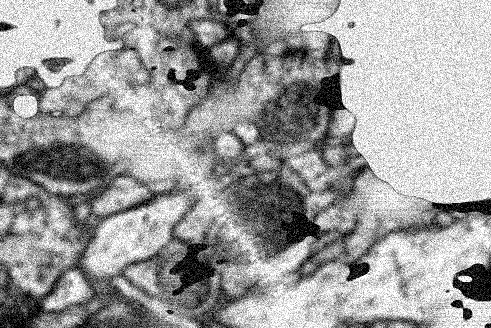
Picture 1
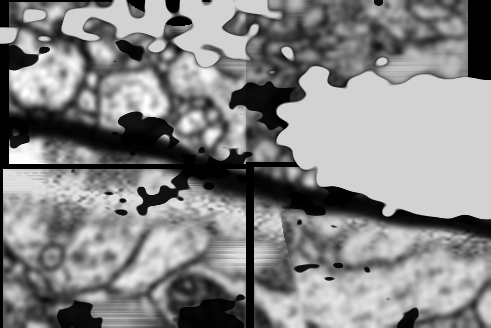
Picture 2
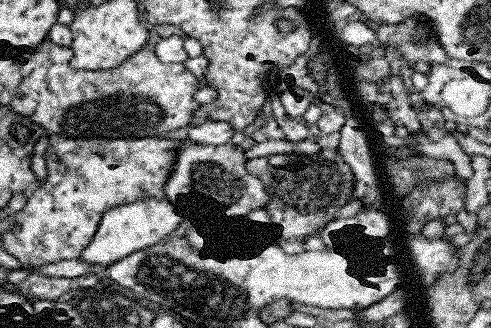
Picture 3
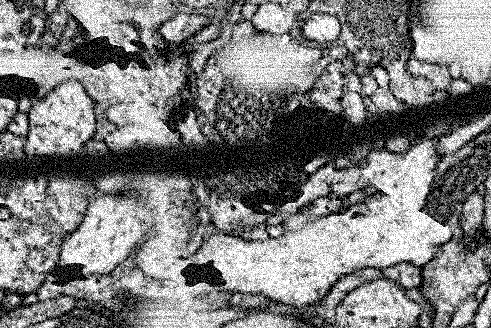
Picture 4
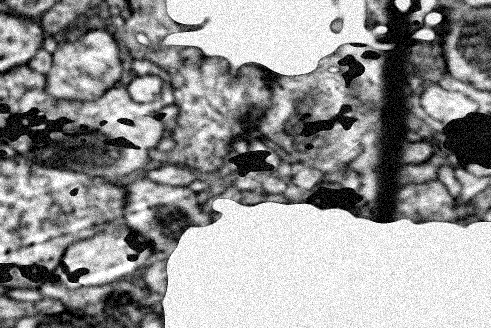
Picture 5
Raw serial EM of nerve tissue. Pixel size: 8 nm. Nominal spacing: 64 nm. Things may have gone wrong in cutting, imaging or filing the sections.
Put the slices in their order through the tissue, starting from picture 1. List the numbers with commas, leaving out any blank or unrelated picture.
1, 4, 5, 3, 2

